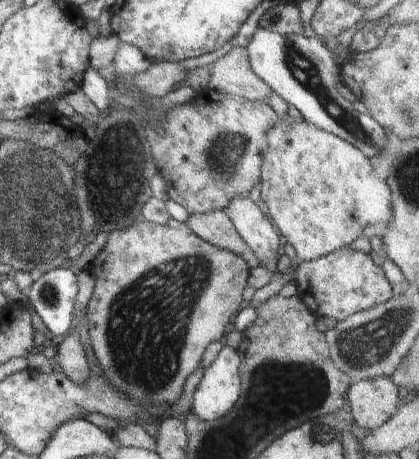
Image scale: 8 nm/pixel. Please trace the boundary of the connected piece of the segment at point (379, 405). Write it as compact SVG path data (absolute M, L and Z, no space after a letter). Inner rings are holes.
M385 376L351 382L347 393L350 421L355 421L367 433L380 428L403 402L398 391L391 378Z

